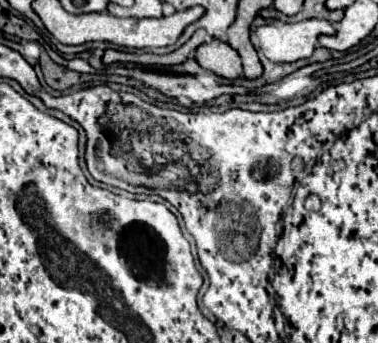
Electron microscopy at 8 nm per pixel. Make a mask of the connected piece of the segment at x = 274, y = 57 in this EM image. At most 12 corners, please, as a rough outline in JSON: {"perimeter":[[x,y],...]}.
{"perimeter":[[325,19],[257,27],[269,61],[311,57],[317,37],[335,33]]}

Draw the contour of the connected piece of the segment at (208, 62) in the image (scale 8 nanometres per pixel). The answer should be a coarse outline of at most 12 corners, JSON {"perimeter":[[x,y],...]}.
{"perimeter":[[225,41],[199,45],[195,59],[225,79],[241,77],[241,59]]}

